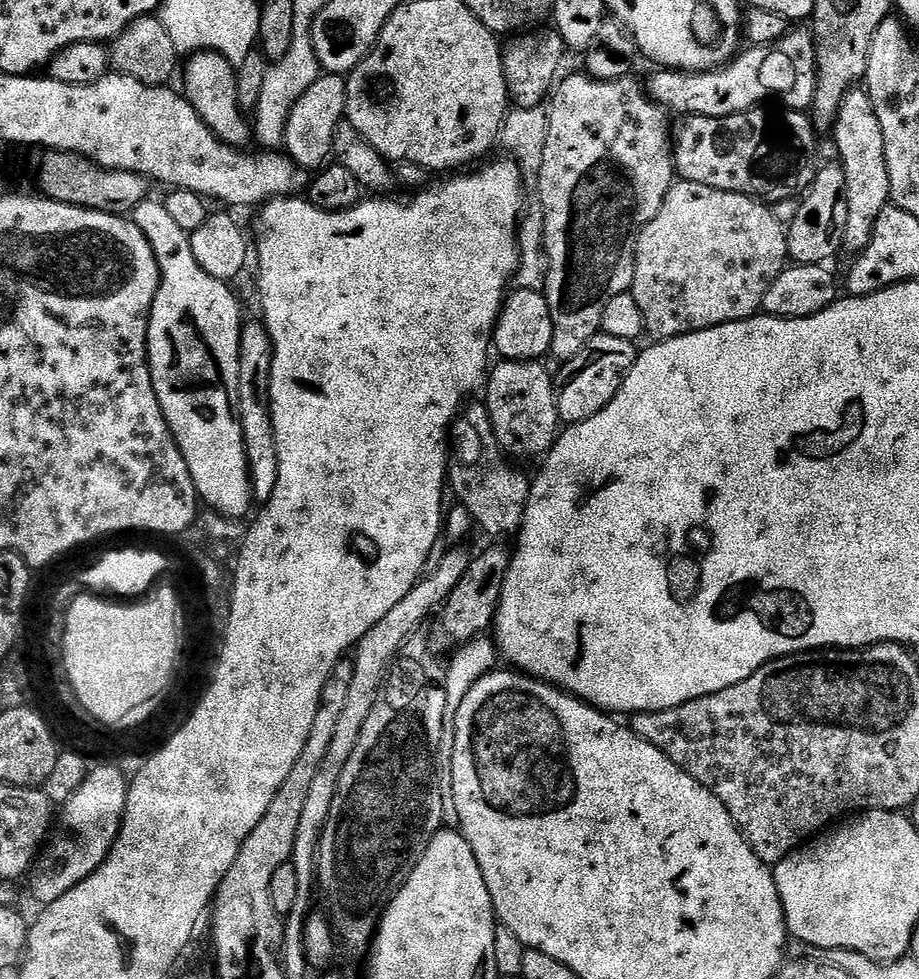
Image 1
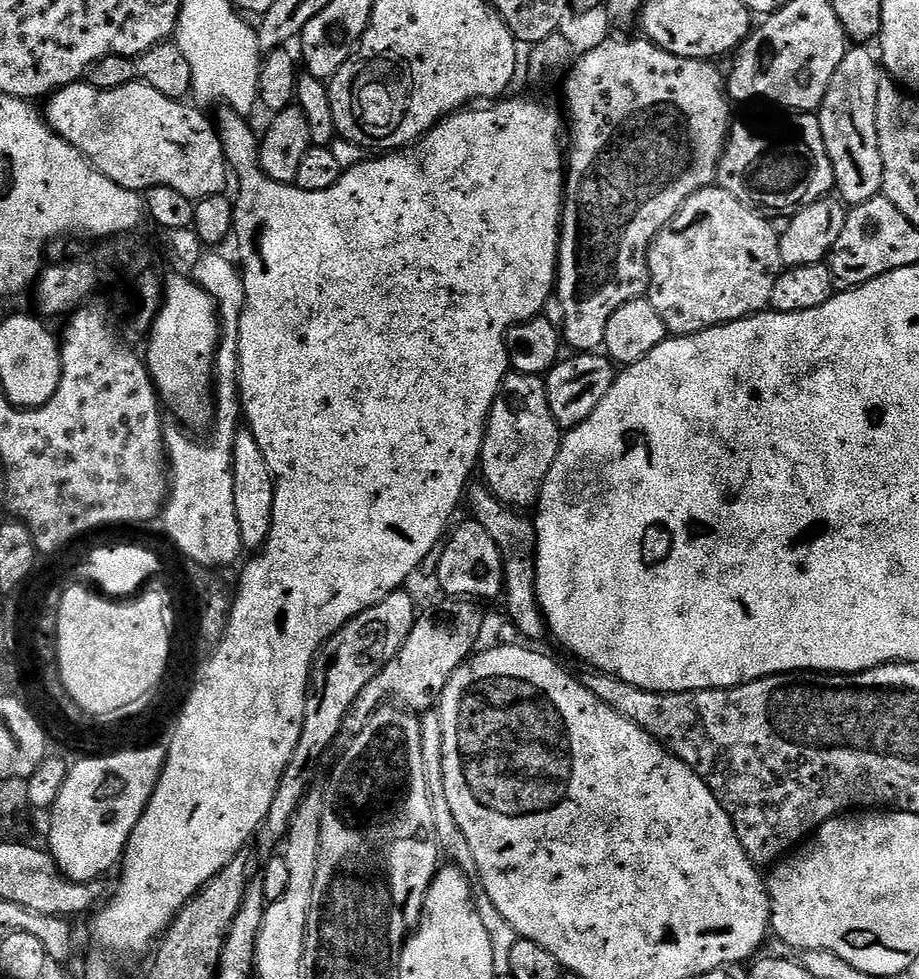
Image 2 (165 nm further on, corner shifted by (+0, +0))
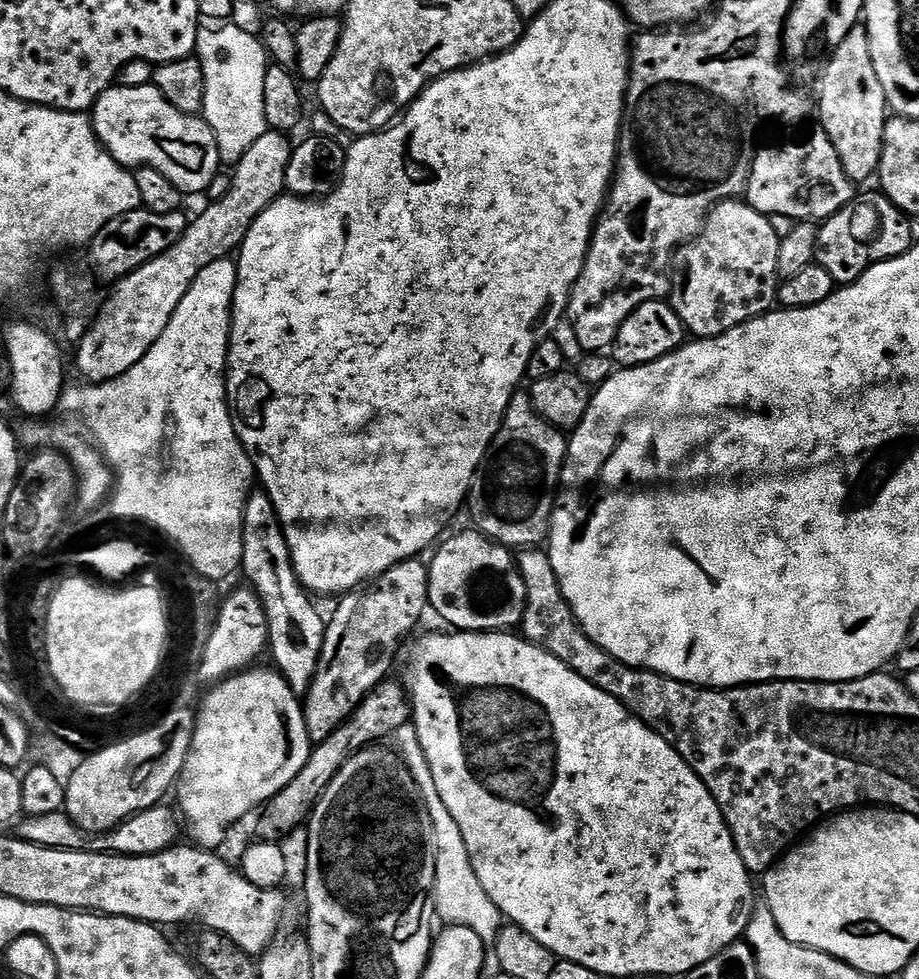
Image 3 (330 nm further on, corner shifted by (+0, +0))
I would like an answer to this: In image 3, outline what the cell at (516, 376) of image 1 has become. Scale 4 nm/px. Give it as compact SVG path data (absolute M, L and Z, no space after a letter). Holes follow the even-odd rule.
M517 391L478 475L472 479L466 508L472 511L475 531L509 550L532 550L543 545L552 528L552 508L567 457L565 433L536 413L527 391Z

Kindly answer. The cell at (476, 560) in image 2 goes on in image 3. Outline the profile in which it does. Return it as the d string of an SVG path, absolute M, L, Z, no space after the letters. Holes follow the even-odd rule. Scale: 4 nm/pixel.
M475 530L451 536L431 553L432 560L428 564L431 611L436 611L452 630L506 632L519 629L526 610L526 582L522 582L517 557L504 545Z

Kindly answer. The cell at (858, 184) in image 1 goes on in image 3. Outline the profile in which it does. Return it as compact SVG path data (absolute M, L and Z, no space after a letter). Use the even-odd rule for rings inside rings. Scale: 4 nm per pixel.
M863 23L856 24L842 42L831 49L832 57L820 76L820 104L818 100L819 127L834 142L838 158L846 174L854 182L868 180L880 170L884 127L890 118L888 99L874 74L874 58L870 58L868 29Z

